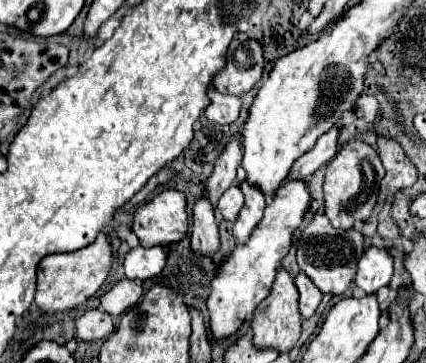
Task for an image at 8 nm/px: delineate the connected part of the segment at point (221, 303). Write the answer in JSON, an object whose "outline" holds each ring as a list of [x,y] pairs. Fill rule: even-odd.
{"outline":[[[339,127],[329,129],[323,137],[319,137],[317,145],[293,165],[287,179],[295,179],[295,181],[285,181],[277,189],[273,201],[265,207],[263,221],[255,227],[251,241],[247,241],[247,245],[237,245],[233,253],[227,257],[227,261],[221,263],[217,277],[213,277],[211,281],[211,295],[207,299],[207,309],[211,315],[211,331],[215,339],[231,337],[241,327],[241,323],[257,309],[257,305],[271,293],[271,285],[275,281],[279,265],[291,249],[293,233],[303,223],[305,213],[311,209],[309,185],[303,179],[307,179],[323,163],[329,163],[337,155],[339,133],[341,133]]]}

